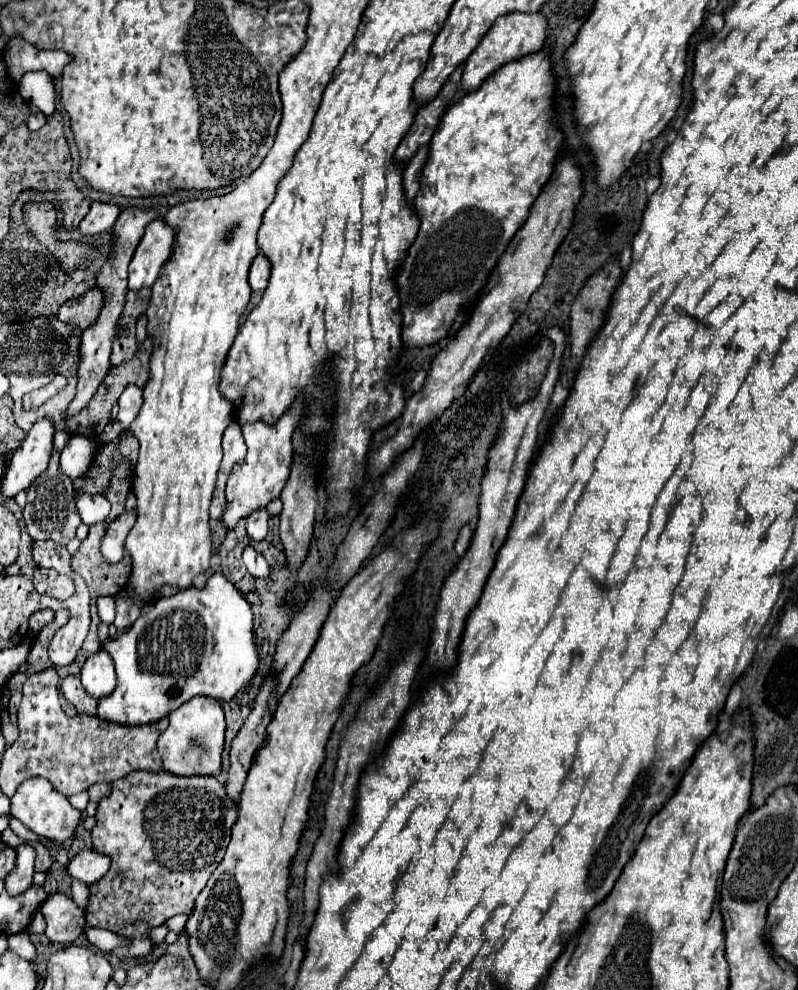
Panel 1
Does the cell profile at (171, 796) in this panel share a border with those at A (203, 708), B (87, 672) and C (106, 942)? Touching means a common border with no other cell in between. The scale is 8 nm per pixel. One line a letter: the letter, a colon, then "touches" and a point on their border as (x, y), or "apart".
A: touches (187, 776)
B: apart
C: touches (117, 933)

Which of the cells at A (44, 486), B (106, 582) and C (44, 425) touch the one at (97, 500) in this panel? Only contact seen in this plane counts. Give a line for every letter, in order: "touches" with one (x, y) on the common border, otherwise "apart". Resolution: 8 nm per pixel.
A: touches (75, 507)
B: touches (98, 521)
C: apart

